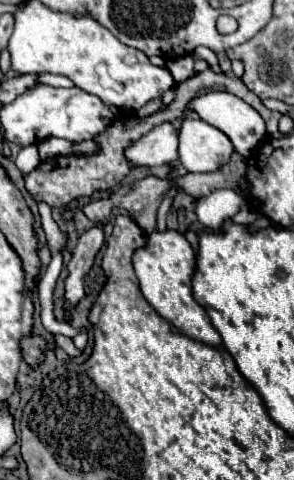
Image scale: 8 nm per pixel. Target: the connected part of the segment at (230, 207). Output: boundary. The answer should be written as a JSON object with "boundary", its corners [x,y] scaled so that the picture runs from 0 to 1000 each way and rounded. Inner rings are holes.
{"boundary":[[[728,396],[667,429],[673,463],[701,479],[735,483],[776,454],[789,454],[816,438],[823,421],[830,413],[803,408],[796,396]]]}

